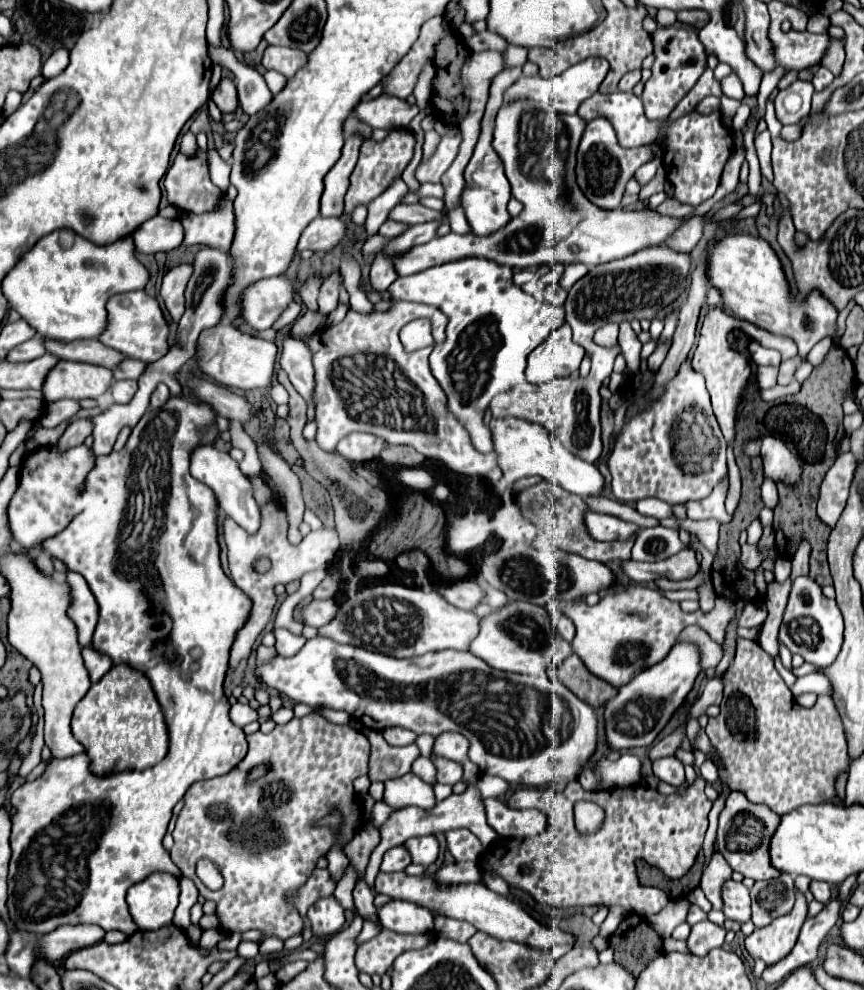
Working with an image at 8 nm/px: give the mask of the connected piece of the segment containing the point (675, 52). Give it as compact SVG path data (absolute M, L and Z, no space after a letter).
M657 27L653 33L653 67L651 77L643 87L643 107L647 119L663 119L669 117L669 113L675 109L675 105L693 89L697 79L707 69L707 53L697 37L695 29L683 29L683 27Z

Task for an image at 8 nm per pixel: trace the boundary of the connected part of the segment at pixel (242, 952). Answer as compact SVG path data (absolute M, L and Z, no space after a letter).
M243 941L237 947L237 957L241 957L241 959L255 959L257 953L259 953L259 945L253 941Z

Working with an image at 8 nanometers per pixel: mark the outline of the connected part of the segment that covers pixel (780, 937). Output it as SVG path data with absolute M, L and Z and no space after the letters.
M795 891L795 905L787 915L773 919L765 927L757 927L749 937L745 937L745 947L749 955L763 959L767 965L781 961L789 953L789 949L793 949L805 919L807 919L805 895Z

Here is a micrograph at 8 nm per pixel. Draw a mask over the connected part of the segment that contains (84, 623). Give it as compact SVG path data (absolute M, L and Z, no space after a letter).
M69 571L67 583L73 587L73 607L69 609L69 615L79 629L79 645L87 647L91 645L93 629L97 625L97 601L93 601L93 593L79 573Z

